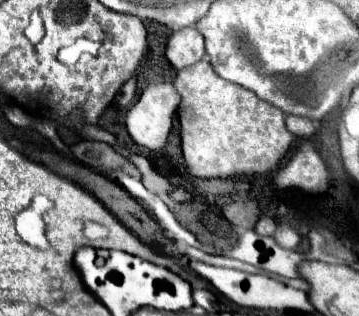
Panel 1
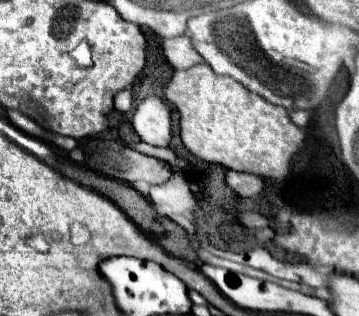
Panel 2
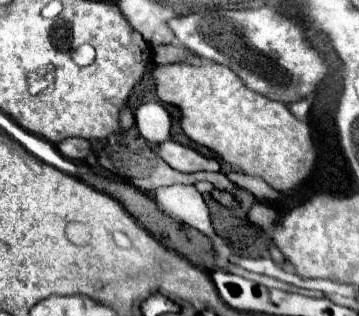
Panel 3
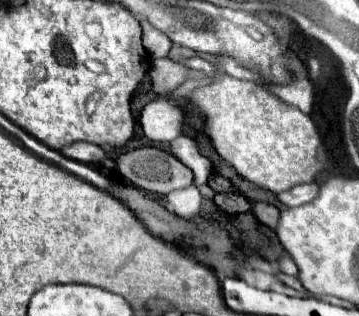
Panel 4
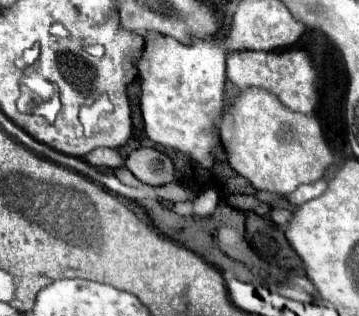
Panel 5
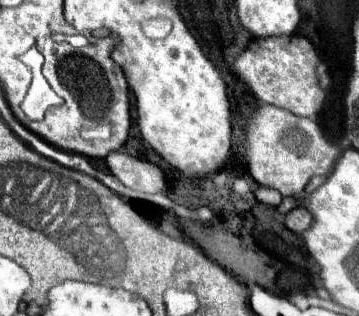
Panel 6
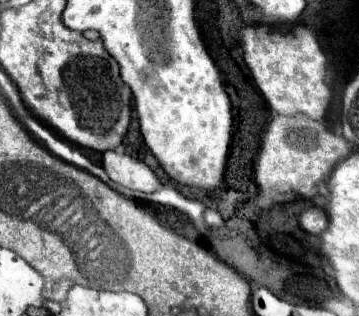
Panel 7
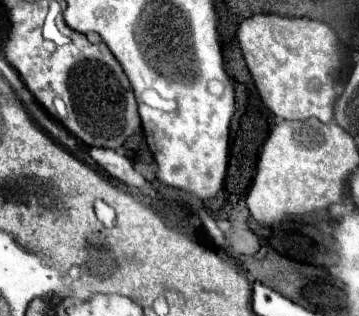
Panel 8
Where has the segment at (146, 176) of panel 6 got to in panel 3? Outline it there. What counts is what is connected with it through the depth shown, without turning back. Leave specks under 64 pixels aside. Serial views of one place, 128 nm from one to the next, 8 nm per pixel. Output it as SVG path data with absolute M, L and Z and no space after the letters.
M66 138L56 148L70 160L84 160L90 152L90 142L84 138Z

